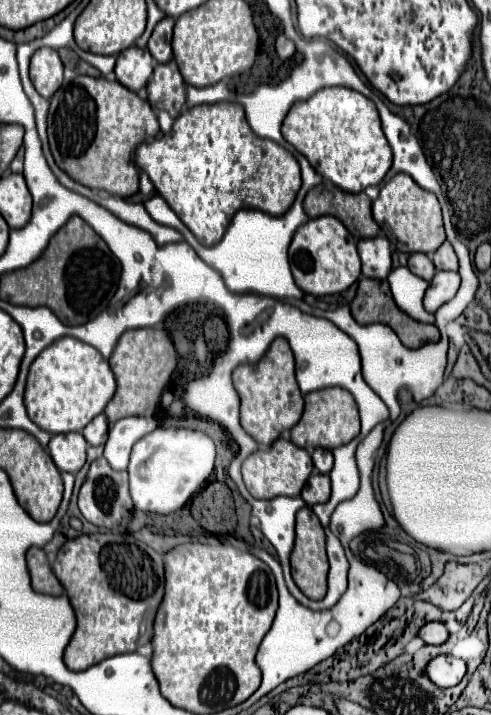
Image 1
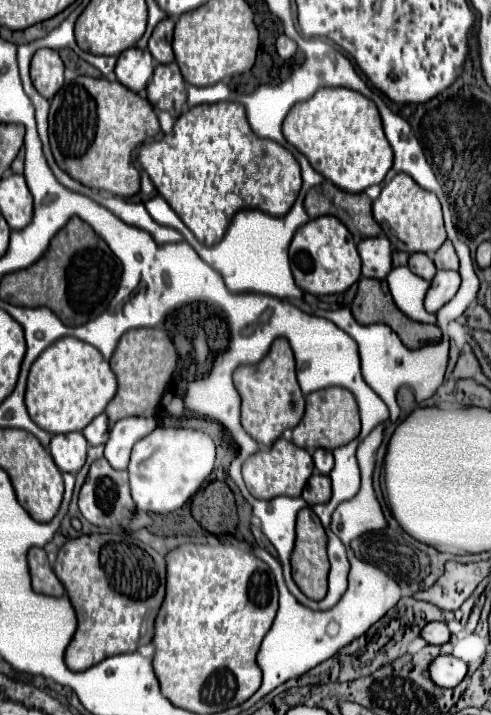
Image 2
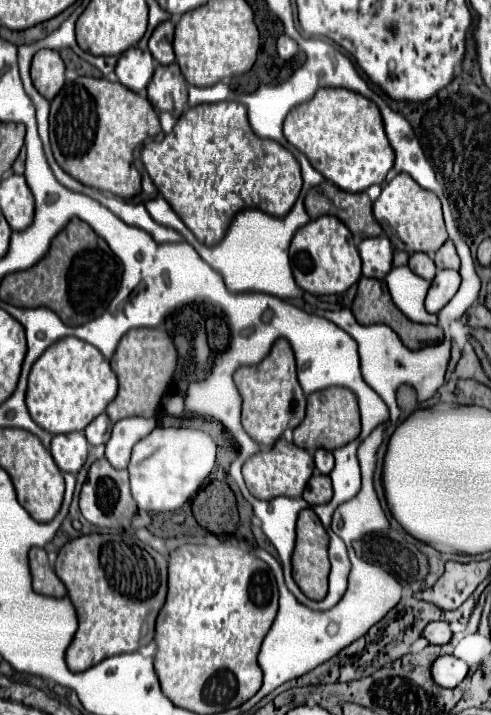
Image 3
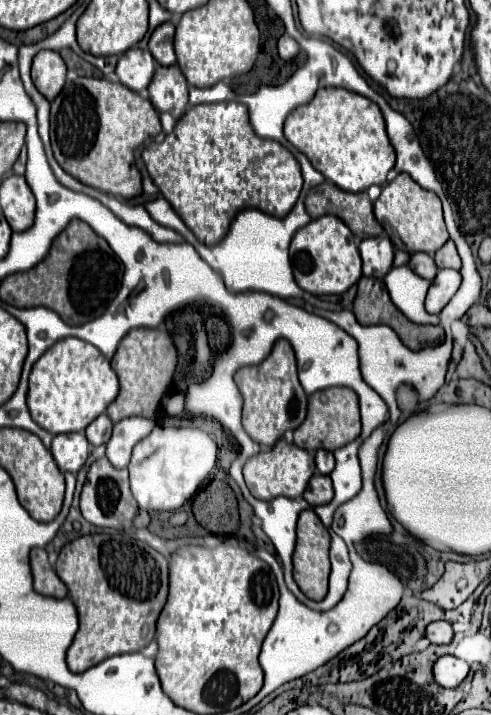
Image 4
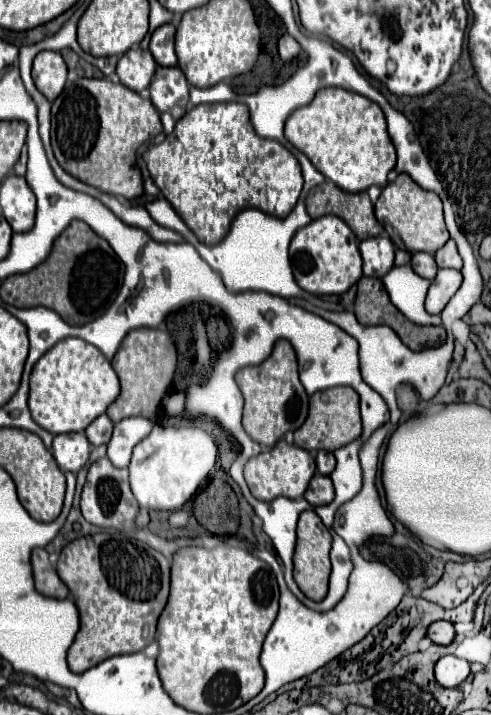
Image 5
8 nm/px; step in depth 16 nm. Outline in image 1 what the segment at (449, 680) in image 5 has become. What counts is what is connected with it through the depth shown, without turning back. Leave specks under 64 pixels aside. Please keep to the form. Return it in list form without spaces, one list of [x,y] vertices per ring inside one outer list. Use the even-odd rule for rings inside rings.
[[[440,654],[428,662],[426,674],[436,686],[450,688],[450,686],[456,686],[466,674],[466,662],[462,658]]]

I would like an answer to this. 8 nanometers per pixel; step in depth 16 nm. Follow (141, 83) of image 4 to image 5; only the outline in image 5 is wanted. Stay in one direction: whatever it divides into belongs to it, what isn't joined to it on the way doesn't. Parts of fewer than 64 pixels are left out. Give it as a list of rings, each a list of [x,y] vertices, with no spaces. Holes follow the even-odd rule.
[[[130,48],[126,54],[120,56],[116,66],[116,74],[120,82],[134,92],[142,92],[144,88],[148,88],[154,70],[156,70],[156,62],[152,54],[140,48]]]

